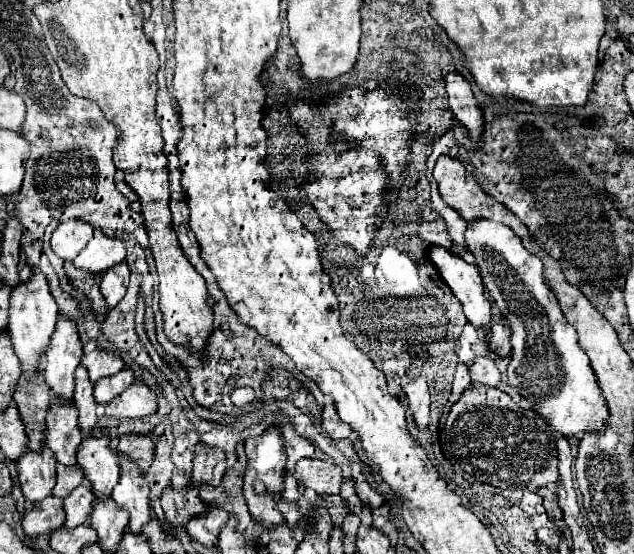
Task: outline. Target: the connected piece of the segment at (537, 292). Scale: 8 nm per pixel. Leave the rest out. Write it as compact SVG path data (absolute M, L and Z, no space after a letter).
M486 217L470 221L464 239L466 249L470 249L476 259L484 287L512 329L508 385L528 399L564 437L582 439L586 431L602 429L608 417L606 401L590 369L590 361L578 345L576 331L568 325L556 295L544 283L542 261L524 249L520 237L516 237L512 229L488 221Z

